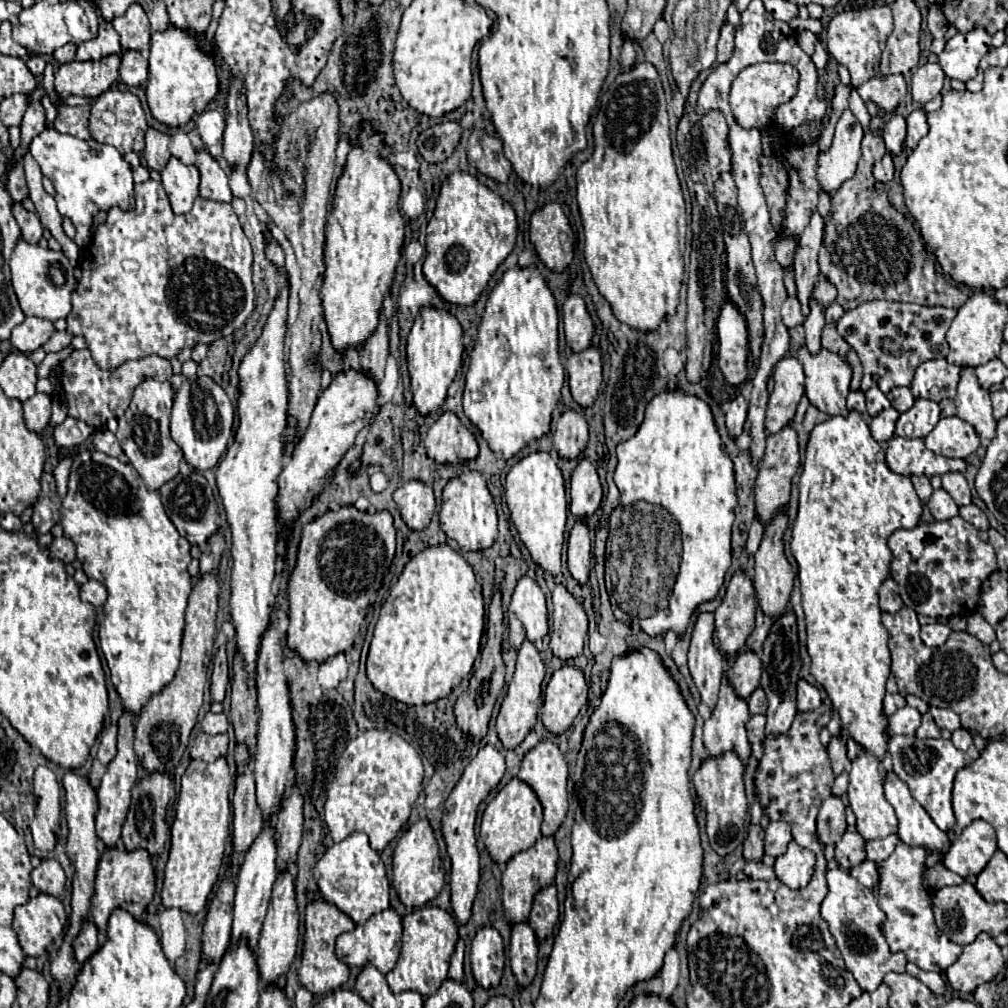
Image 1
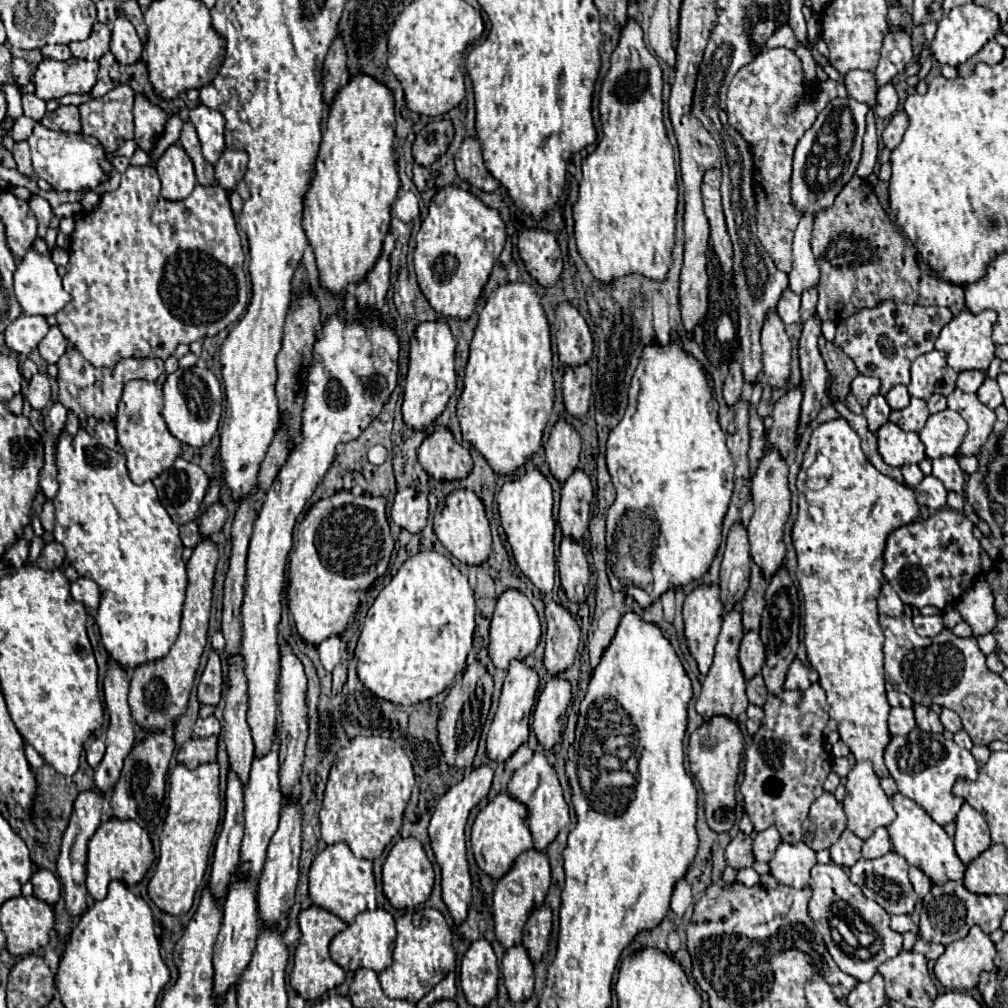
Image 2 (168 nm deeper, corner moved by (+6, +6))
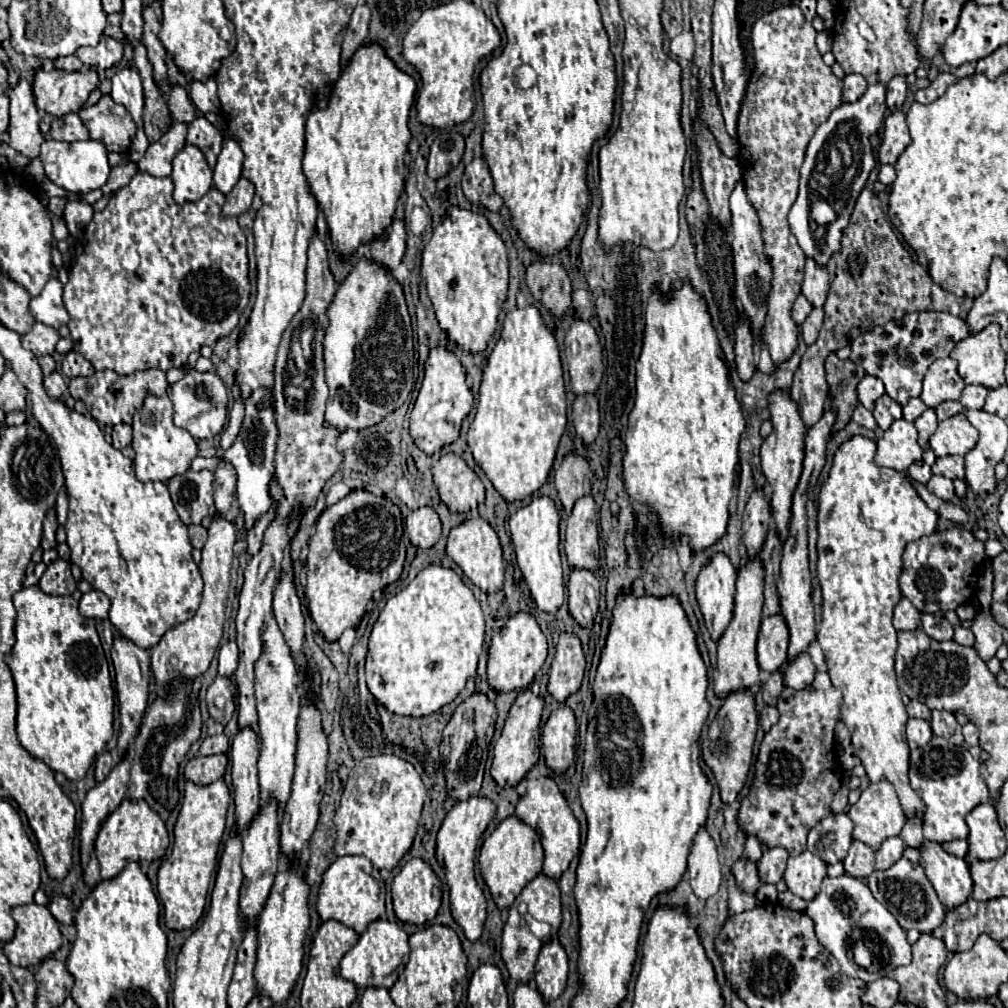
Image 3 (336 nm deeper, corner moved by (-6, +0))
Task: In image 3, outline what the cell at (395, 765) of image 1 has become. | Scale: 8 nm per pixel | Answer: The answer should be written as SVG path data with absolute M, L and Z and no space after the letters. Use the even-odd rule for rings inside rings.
M376 755L376 757L366 757L356 763L356 767L348 775L348 783L342 793L342 803L340 809L336 811L334 825L338 831L336 837L336 855L364 855L372 861L376 869L394 869L398 861L404 857L404 853L412 847L412 841L416 837L422 805L426 797L426 787L414 769L412 763L406 759L400 759L396 755Z

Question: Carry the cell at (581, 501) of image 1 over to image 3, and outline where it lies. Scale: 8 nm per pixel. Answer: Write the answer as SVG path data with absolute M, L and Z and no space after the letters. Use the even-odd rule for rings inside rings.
M592 495L580 497L566 519L564 551L568 563L580 569L594 569L598 565L598 511Z

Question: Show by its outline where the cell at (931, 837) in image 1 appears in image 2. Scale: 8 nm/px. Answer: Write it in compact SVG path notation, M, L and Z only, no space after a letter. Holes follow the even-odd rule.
M894 795L892 805L898 813L896 821L888 825L894 851L902 855L910 865L918 867L924 875L928 875L934 885L942 885L946 881L962 881L966 865L960 861L960 857L956 857L954 841L946 835L946 831L938 823L934 823L932 817L920 805L916 805L904 795Z

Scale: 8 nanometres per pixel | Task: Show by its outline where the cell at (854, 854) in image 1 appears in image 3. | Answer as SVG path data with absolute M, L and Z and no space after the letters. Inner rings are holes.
M854 841L844 859L844 869L852 877L868 877L874 871L874 851L868 845Z

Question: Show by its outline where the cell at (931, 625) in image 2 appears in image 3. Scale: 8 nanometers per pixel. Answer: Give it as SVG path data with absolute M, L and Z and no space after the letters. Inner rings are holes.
M930 613L922 615L922 629L936 641L948 641L954 635L952 623L942 615L930 615Z

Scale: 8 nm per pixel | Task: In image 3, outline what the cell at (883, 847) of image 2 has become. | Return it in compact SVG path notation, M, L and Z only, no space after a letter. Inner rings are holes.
M890 837L886 839L880 849L876 851L876 869L888 869L892 867L892 863L896 863L902 853L904 853L906 845L902 841L902 837Z

